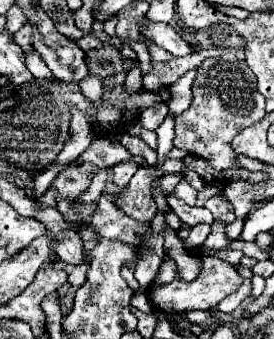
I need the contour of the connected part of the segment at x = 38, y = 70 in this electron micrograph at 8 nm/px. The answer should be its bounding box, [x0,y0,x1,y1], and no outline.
[26,50,54,80]

